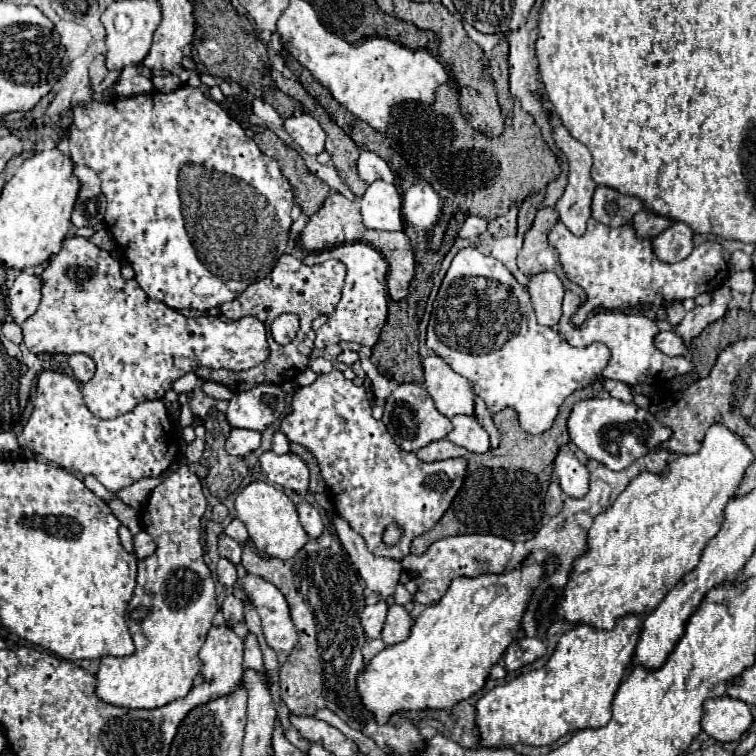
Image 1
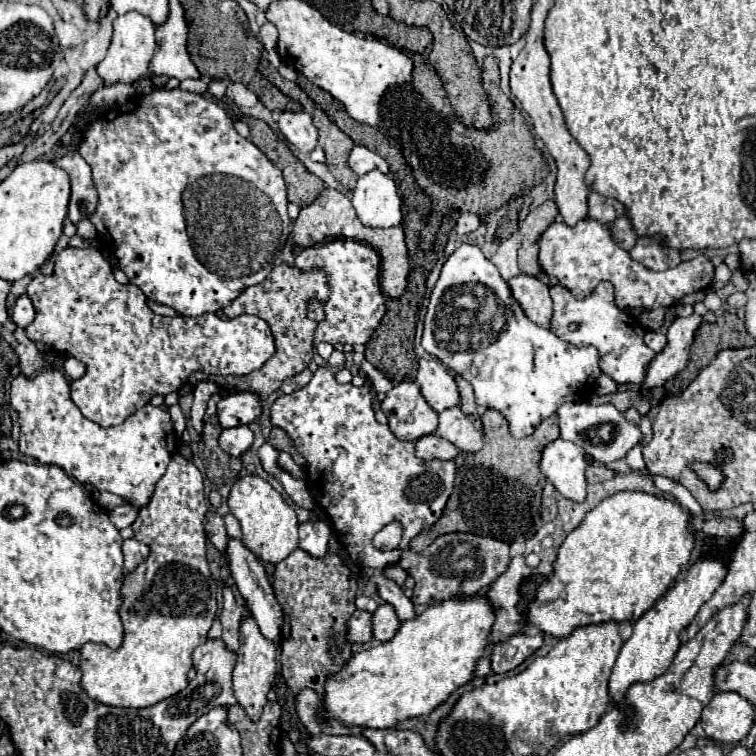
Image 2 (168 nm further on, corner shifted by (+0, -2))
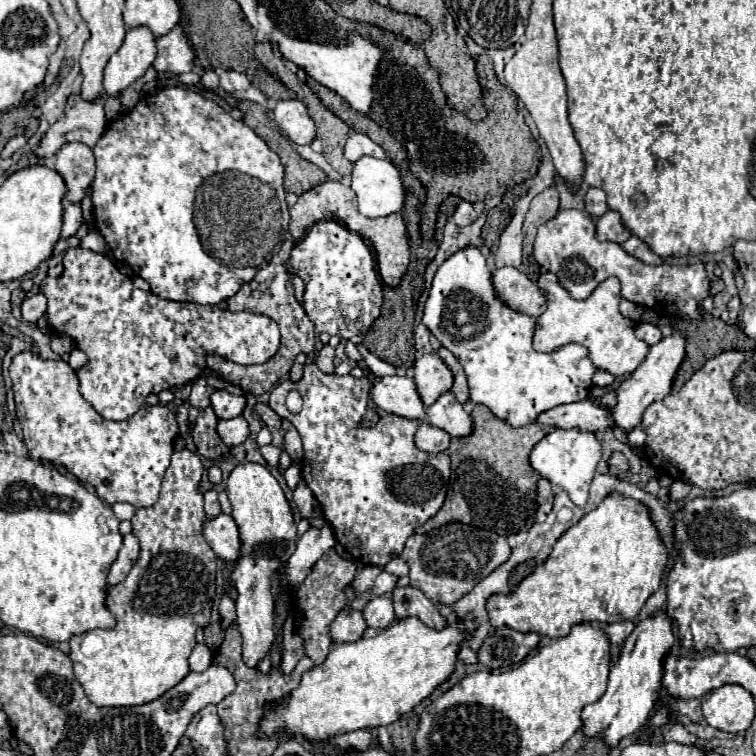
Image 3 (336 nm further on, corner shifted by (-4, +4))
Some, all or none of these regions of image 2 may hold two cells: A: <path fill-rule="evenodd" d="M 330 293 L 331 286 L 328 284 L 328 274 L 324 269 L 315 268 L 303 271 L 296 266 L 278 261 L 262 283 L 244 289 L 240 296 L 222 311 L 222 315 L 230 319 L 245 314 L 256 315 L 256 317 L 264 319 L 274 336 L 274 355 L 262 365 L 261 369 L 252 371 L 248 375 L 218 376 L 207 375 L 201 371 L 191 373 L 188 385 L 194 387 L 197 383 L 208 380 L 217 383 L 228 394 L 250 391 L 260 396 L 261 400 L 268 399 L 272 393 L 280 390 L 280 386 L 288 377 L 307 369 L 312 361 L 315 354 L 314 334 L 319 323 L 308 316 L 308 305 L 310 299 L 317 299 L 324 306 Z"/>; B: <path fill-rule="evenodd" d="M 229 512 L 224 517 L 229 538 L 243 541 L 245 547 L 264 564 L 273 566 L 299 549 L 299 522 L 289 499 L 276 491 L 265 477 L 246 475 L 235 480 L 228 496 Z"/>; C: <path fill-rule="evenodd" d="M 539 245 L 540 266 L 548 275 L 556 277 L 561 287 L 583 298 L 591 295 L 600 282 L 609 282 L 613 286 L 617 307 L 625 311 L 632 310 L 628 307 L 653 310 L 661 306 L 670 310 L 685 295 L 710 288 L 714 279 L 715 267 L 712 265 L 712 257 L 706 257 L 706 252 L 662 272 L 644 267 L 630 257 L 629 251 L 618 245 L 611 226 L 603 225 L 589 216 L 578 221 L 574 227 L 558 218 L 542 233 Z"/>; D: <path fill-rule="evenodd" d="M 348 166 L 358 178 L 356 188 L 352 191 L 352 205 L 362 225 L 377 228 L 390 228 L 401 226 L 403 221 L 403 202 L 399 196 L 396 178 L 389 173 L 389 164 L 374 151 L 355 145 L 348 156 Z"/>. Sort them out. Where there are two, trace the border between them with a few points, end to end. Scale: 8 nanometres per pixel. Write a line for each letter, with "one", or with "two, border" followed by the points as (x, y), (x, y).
A: one
B: two, border (230, 512), (239, 523), (242, 540)
C: one
D: two, border (389, 175), (374, 168), (359, 177)

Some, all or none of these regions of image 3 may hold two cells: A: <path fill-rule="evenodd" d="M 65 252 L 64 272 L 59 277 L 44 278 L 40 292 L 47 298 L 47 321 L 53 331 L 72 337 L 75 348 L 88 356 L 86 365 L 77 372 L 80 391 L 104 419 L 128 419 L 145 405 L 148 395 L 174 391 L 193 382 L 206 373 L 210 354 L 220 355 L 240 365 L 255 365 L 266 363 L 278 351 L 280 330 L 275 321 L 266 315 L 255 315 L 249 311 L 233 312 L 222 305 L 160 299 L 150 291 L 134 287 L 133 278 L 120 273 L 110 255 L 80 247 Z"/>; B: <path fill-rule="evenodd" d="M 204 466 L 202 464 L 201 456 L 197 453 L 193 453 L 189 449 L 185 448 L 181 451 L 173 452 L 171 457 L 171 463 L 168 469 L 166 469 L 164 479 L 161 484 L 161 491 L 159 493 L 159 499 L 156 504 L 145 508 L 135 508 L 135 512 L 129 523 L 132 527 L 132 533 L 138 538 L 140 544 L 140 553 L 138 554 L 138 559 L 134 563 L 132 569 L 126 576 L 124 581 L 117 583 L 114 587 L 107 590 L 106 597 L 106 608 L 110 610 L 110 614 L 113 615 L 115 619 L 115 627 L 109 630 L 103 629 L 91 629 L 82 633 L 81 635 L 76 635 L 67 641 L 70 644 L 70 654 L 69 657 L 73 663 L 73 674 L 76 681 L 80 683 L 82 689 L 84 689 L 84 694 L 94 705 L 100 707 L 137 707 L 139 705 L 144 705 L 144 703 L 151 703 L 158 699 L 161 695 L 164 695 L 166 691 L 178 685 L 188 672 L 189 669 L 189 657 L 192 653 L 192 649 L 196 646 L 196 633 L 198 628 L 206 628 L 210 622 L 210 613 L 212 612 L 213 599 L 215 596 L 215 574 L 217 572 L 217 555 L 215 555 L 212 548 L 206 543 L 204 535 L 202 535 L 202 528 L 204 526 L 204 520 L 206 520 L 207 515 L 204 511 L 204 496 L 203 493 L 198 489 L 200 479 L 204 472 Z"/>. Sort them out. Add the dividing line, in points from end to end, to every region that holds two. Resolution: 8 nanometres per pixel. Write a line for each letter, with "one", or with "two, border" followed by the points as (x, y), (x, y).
A: one
B: one

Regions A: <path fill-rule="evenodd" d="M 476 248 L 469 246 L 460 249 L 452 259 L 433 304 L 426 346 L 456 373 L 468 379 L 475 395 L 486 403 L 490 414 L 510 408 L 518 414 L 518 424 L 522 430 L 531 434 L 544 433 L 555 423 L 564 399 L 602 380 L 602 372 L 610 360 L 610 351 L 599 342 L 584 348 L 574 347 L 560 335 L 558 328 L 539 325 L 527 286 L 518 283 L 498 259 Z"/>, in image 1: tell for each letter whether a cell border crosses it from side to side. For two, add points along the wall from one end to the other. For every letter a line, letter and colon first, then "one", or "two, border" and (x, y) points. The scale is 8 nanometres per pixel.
A: one

